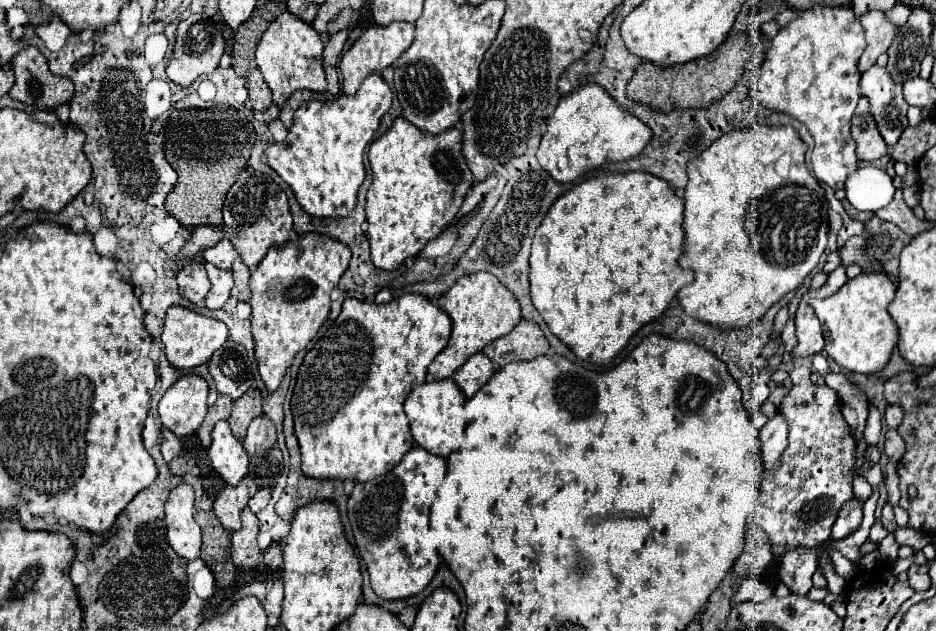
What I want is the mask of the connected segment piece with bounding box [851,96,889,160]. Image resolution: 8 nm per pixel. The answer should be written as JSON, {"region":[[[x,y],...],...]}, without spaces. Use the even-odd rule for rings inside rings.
{"region":[[[861,96],[853,120],[851,120],[851,134],[857,142],[857,156],[861,160],[877,160],[889,152],[889,146],[883,142],[879,128],[869,112],[869,98]]]}

